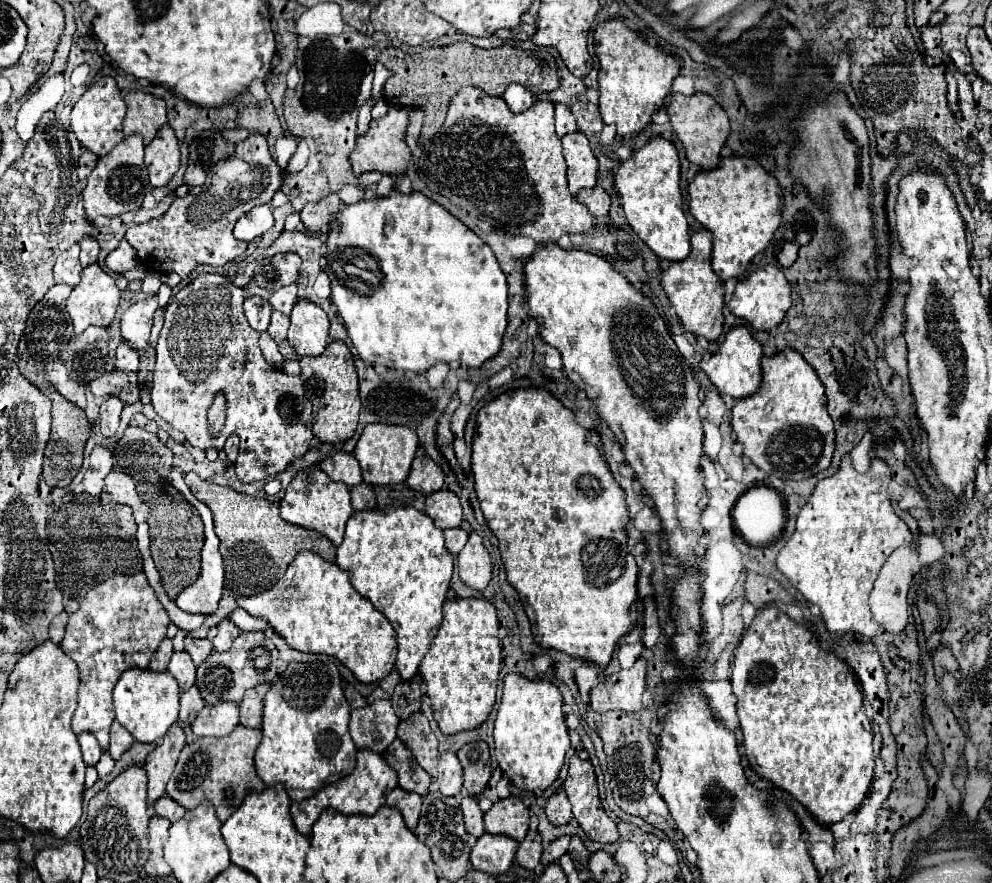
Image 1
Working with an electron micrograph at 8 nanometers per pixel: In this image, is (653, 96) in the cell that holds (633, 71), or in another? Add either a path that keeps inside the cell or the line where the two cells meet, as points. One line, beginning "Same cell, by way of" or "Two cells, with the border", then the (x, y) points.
Same cell, by way of (642, 90)

